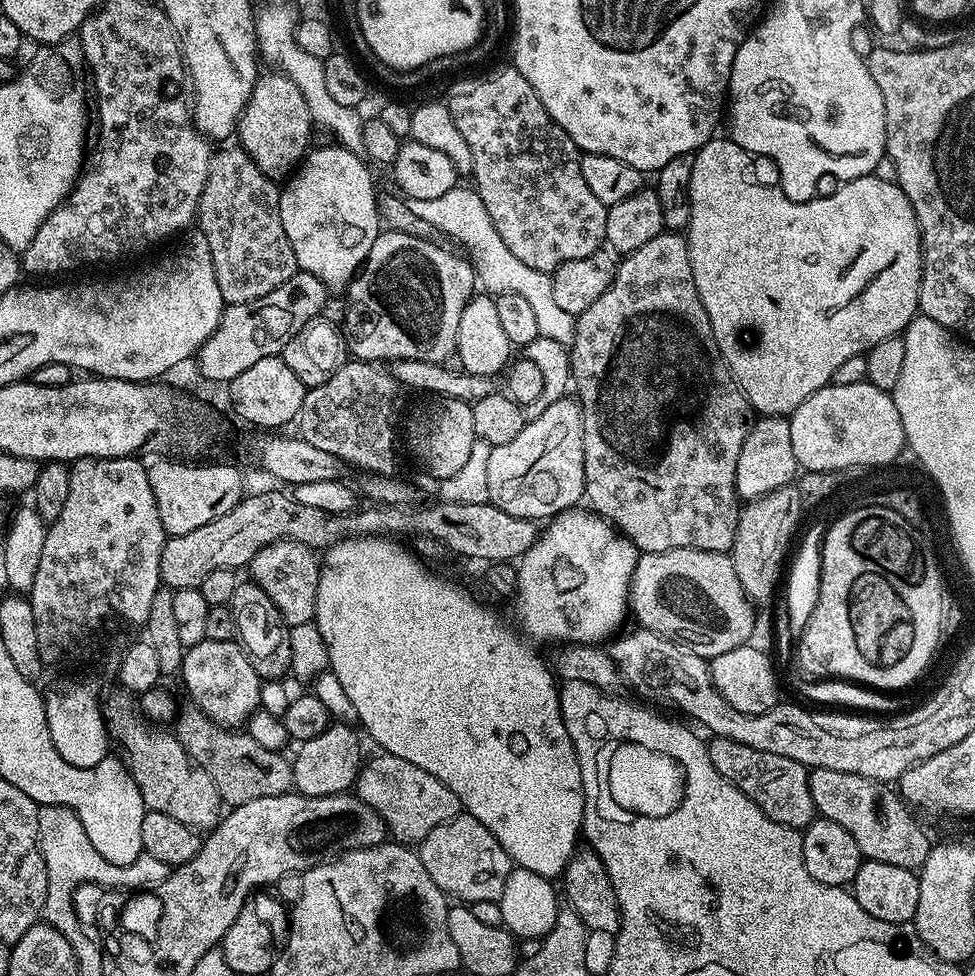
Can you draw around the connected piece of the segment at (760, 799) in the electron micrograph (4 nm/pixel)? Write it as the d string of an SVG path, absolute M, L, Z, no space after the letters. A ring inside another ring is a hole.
M712 736L706 747L714 770L750 797L771 820L797 830L803 830L812 823L817 810L810 798L809 771L804 765L782 758L782 754L766 754L762 750L754 750L754 746L742 746L742 742L721 736Z

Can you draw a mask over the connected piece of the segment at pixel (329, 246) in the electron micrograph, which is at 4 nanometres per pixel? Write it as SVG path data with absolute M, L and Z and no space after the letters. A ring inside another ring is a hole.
M313 147L305 155L299 167L291 173L287 181L289 184L280 188L280 217L282 230L286 230L286 238L290 242L290 250L294 250L297 269L314 274L324 284L344 286L357 275L382 227L377 208L378 192L372 185L373 169L353 149L335 147Z

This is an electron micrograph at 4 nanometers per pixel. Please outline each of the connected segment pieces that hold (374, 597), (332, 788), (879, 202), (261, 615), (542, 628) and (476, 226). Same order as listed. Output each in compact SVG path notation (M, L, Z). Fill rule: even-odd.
M379 536L350 538L333 544L327 549L326 556L328 556L328 564L326 560L320 570L314 623L318 626L328 647L330 671L336 675L338 682L342 682L342 690L346 698L350 698L356 711L355 719L358 724L359 722L361 724L359 727L361 729L364 727L372 735L373 742L384 747L381 749L387 755L406 758L406 762L414 762L414 766L434 774L438 782L454 790L454 794L460 799L461 809L467 815L478 818L478 822L482 822L482 826L486 826L486 830L490 830L490 834L498 838L502 850L506 850L515 867L525 868L539 876L563 877L565 869L578 852L576 843L581 843L582 840L584 787L574 742L568 731L565 728L559 728L552 719L558 698L553 697L552 688L548 687L548 680L543 680L540 672L529 672L522 666L513 666L493 656L462 656L458 660L452 660L450 670L442 670L442 640L448 640L450 636L450 620L454 620L454 616L466 615L466 607L461 600L456 600L455 593L444 592L444 587L432 584L428 576L423 576L420 568L415 568L412 560L408 560L406 550L395 539Z
M332 722L314 738L303 741L291 761L292 782L301 796L339 796L355 785L362 767L357 729L348 722ZM356 731L356 732L355 732Z
M713 138L707 140L694 155L694 174L688 187L688 200L692 203L692 213L688 219L686 239L690 250L690 270L694 274L694 286L698 286L698 294L702 298L702 306L706 306L706 314L710 318L712 333L720 351L720 359L728 365L741 392L748 399L749 405L756 408L761 417L791 417L792 412L810 394L827 388L832 383L834 370L846 362L846 358L854 358L867 353L882 338L903 333L908 323L917 315L920 306L920 274L924 271L924 257L920 246L920 228L916 225L916 215L910 206L906 194L899 184L880 181L875 174L860 176L836 186L829 196L817 195L810 200L791 200L780 191L779 187L759 184L756 172L752 169L753 157L742 146L735 144L731 138Z
M255 582L237 583L232 603L230 605L234 614L234 622L238 633L238 643L248 655L250 666L265 681L280 680L283 672L292 667L292 647L290 646L289 627L284 623L282 614L270 598L266 598L266 590Z
M572 510L553 517L547 525L549 528L545 532L543 529L542 537L515 565L514 581L520 586L524 616L527 616L531 629L547 636L564 636L576 640L577 644L591 645L608 635L624 612L626 616L628 589L632 571L636 568L638 549L604 517L591 510L580 511Z
M454 187L440 200L431 201L430 208L440 212L440 218L435 221L435 224L441 237L449 236L450 239L457 240L472 255L470 264L474 269L475 279L482 280L482 288L485 293L493 288L496 294L501 292L519 294L534 309L541 336L554 338L554 342L565 346L572 345L576 338L576 317L566 314L566 310L560 309L556 304L551 275L526 266L526 262L519 260L506 247L506 242L502 242L502 234L498 234L486 206L482 202L480 193L476 191L475 187Z

